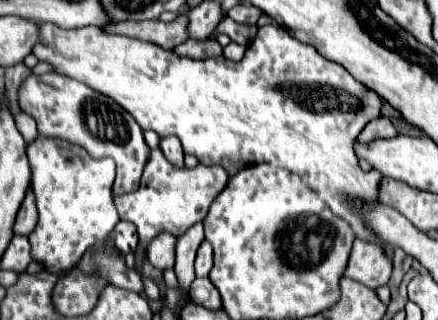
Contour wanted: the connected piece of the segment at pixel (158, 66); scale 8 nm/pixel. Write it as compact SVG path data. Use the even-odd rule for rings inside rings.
M40 23L38 29L38 45L32 49L32 55L36 55L38 61L52 65L58 75L72 77L90 85L94 91L112 97L118 105L122 105L122 109L130 111L142 129L152 129L160 137L176 135L184 153L198 157L202 165L222 165L224 169L230 169L230 177L252 163L270 163L288 169L300 175L300 179L338 217L346 219L356 237L382 245L382 241L364 225L346 199L352 195L362 201L376 201L382 174L374 169L365 172L358 167L352 143L368 121L380 117L380 97L376 93L366 93L366 87L358 83L342 65L324 59L314 47L298 43L286 29L276 25L260 27L240 63L226 57L178 57L174 51L162 49L154 43L106 33L100 27L66 31L54 23Z

